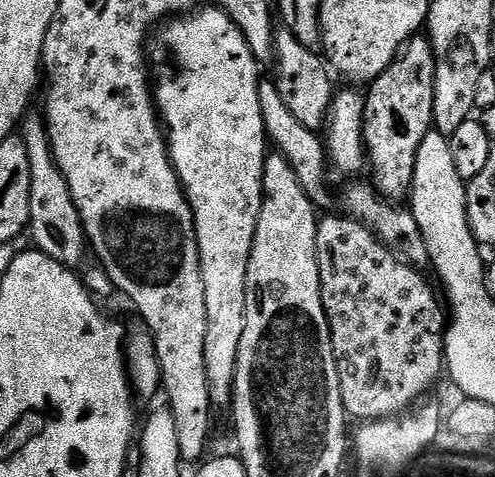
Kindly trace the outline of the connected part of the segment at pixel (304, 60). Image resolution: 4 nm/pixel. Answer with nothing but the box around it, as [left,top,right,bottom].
[273,29,333,132]

